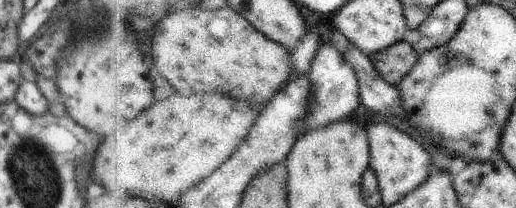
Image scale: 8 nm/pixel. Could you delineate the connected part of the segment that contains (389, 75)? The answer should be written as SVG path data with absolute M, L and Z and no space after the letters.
M411 37L387 51L378 51L371 55L378 72L394 86L400 86L404 79L421 61L421 54L416 50L415 40Z

